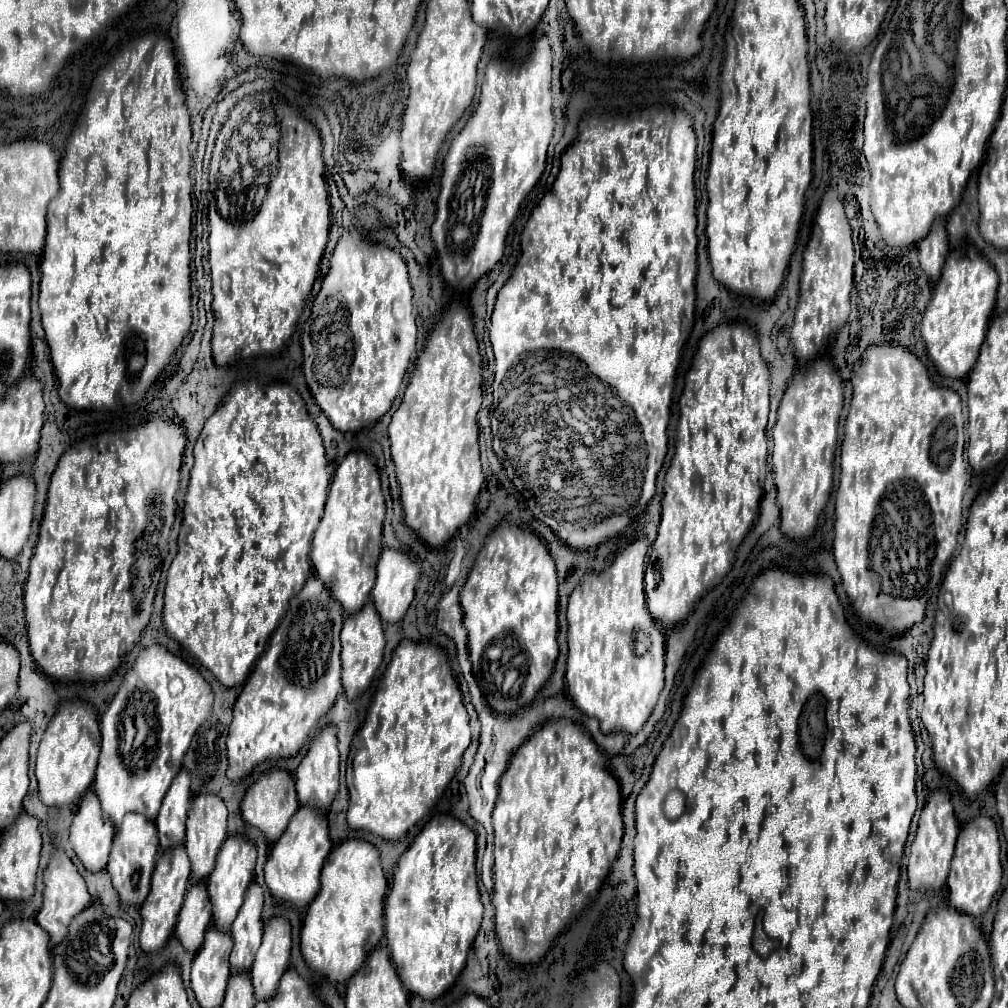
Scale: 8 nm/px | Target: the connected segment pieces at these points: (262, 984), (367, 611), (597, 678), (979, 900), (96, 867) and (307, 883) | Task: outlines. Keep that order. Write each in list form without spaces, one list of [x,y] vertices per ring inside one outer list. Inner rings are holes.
[[[272,917],[264,923],[262,945],[252,965],[252,985],[256,999],[270,999],[290,959],[290,923],[284,917]]]
[[[368,601],[358,613],[352,613],[344,619],[340,639],[342,639],[342,655],[340,655],[342,657],[342,687],[346,689],[346,697],[354,699],[370,685],[374,671],[378,669],[382,661],[382,651],[384,651],[382,619],[378,617],[378,611],[374,609],[372,601]]]
[[[634,539],[620,551],[610,567],[600,573],[584,573],[580,585],[568,597],[568,659],[566,659],[566,687],[574,705],[588,717],[600,721],[602,733],[626,731],[636,733],[652,713],[658,695],[664,687],[664,641],[666,633],[646,609],[644,569],[646,569],[648,541]]]
[[[976,817],[962,825],[956,853],[952,857],[950,875],[948,875],[948,891],[950,891],[950,905],[962,913],[972,917],[980,917],[988,911],[1002,879],[1000,867],[1000,841],[996,823],[990,817]]]
[[[90,789],[78,803],[78,811],[70,827],[72,849],[88,871],[100,871],[106,867],[114,831],[114,823],[106,817],[98,795]]]
[[[300,809],[290,819],[284,835],[274,843],[270,857],[264,865],[264,881],[272,893],[272,897],[280,901],[288,901],[296,907],[306,907],[320,889],[320,869],[332,851],[330,841],[330,825],[326,813],[314,813],[314,809]]]

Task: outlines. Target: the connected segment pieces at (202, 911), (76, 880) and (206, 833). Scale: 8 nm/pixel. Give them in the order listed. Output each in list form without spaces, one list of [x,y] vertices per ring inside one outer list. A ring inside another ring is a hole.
[[[190,885],[190,893],[186,893],[186,901],[182,903],[182,913],[178,913],[176,937],[180,943],[196,953],[198,945],[202,945],[202,933],[212,923],[212,901],[206,895],[204,885]]]
[[[56,851],[52,853],[46,869],[44,869],[44,891],[42,891],[42,909],[36,915],[38,925],[50,935],[52,943],[60,943],[66,937],[68,925],[72,921],[74,915],[78,915],[86,905],[90,905],[92,897],[86,891],[86,883],[80,877],[80,873],[76,871],[74,863],[68,859],[66,853]]]
[[[200,793],[192,799],[188,821],[186,821],[184,847],[186,847],[186,853],[192,863],[192,879],[194,881],[206,879],[210,875],[210,871],[214,869],[218,849],[226,839],[226,823],[228,823],[228,809],[226,809],[226,803],[222,801],[222,797],[218,797],[216,793]]]

